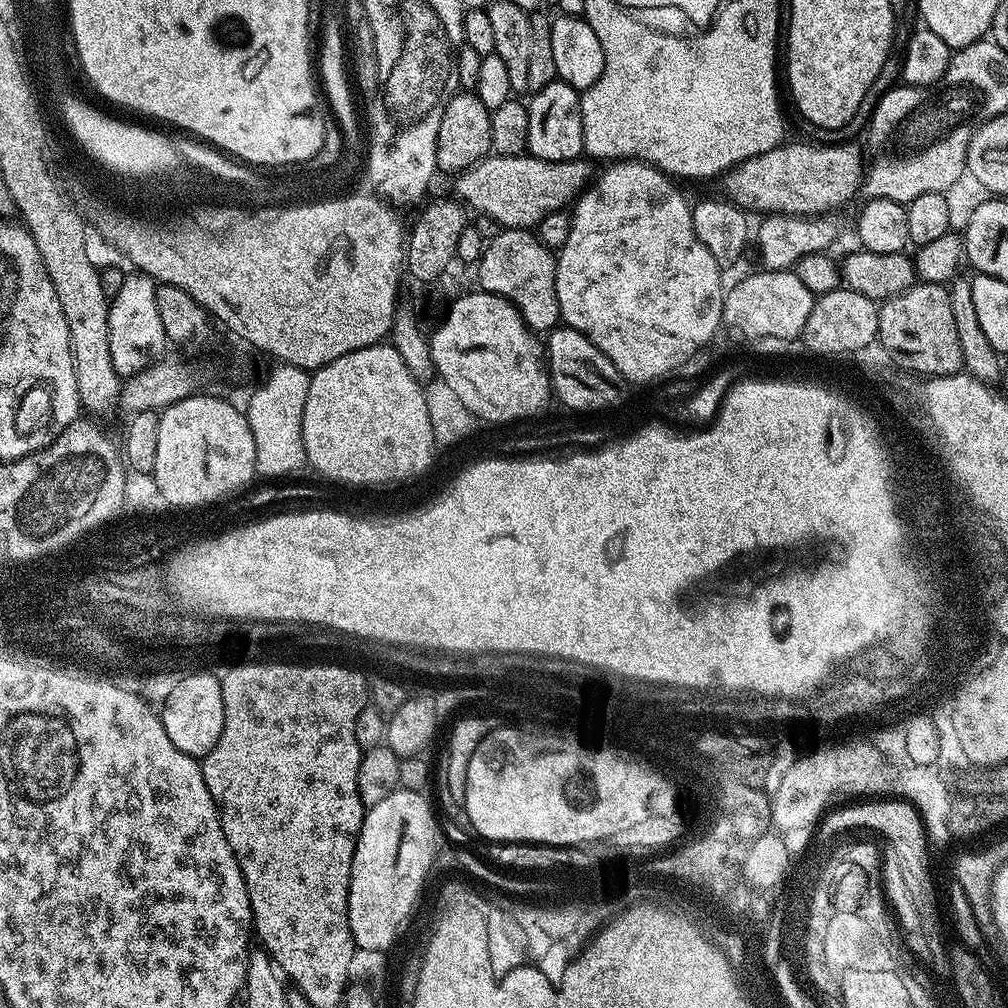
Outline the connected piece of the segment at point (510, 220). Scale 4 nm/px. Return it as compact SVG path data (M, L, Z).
M489 154L471 168L463 169L455 177L456 192L461 196L457 197L473 213L489 216L491 220L498 222L501 229L528 230L538 225L544 216L567 209L577 199L586 186L584 163L583 159L579 159L551 164L527 154L519 156Z

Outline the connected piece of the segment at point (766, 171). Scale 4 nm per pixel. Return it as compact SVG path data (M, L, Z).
M789 142L781 143L780 147L772 148L766 154L758 154L750 160L745 160L743 164L731 169L727 173L728 192L731 203L738 208L743 208L749 213L760 212L759 214L797 214L805 218L813 217L815 214L826 214L830 212L830 208L836 207L838 204L846 201L852 194L852 190L857 189L858 183L862 178L862 152L855 148L852 144L788 144Z

